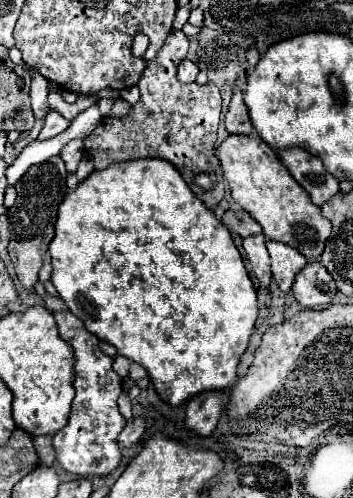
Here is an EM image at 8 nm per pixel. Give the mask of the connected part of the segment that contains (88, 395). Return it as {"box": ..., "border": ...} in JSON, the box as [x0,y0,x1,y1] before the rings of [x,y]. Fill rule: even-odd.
{"box":[53,311,125,477],"border":[[[59,311],[53,315],[57,321],[59,337],[73,347],[75,357],[75,399],[69,423],[57,431],[53,439],[57,461],[69,473],[77,473],[81,477],[103,477],[111,473],[121,461],[121,449],[117,443],[117,435],[125,427],[125,419],[117,407],[117,399],[121,395],[121,377],[113,371],[113,359],[99,349],[99,339],[83,327],[81,319],[71,315],[71,311]]]}

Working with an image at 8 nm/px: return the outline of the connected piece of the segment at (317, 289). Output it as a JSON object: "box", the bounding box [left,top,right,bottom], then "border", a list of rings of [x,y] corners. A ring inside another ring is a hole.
{"box":[293,261,337,309],"border":[[[313,261],[299,271],[293,283],[293,295],[305,309],[319,309],[333,301],[337,285],[327,269],[319,261]]]}

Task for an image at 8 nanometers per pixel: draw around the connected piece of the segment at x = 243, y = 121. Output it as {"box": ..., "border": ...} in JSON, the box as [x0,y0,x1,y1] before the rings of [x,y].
{"box":[225,87,253,135],"border":[[[239,87],[233,89],[233,99],[231,99],[231,105],[225,113],[225,129],[229,131],[229,135],[253,133],[249,111],[247,111],[247,105],[243,103],[243,93]]]}

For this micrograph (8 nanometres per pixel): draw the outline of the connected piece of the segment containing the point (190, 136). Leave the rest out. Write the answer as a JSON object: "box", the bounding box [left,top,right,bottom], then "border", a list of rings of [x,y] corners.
{"box":[83,31,225,211],"border":[[[171,31],[171,35],[165,39],[163,47],[159,49],[157,57],[147,63],[141,81],[137,83],[141,91],[141,99],[137,105],[129,109],[129,115],[123,119],[111,119],[105,117],[101,125],[83,141],[85,151],[91,155],[95,161],[95,169],[105,169],[111,163],[117,161],[135,161],[135,159],[145,159],[145,157],[157,157],[165,159],[175,165],[175,169],[181,173],[183,181],[189,185],[189,189],[213,211],[219,201],[225,197],[225,183],[223,183],[223,173],[219,167],[219,161],[215,157],[215,141],[217,141],[217,125],[221,117],[221,93],[213,83],[197,85],[197,83],[181,83],[177,79],[177,65],[185,59],[187,55],[189,41],[183,31]]]}

